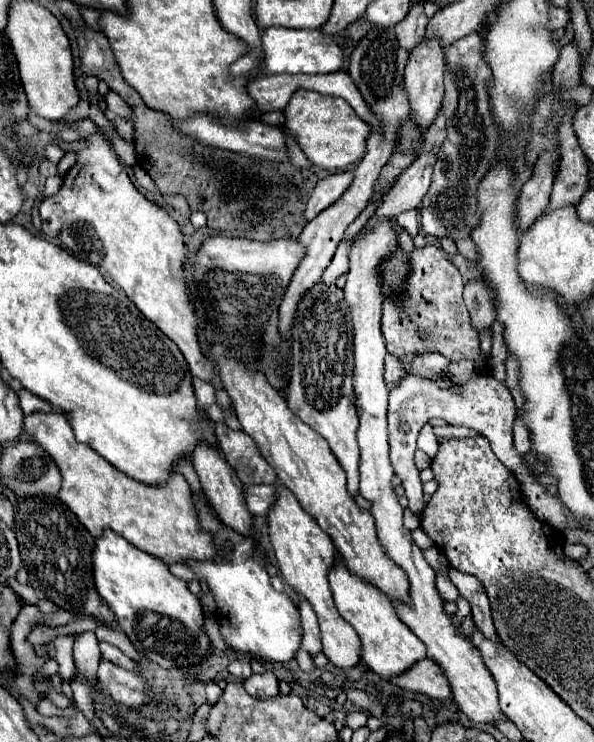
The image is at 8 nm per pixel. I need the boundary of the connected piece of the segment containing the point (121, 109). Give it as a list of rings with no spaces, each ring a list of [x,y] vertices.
[[[109,91],[109,95],[105,97],[105,103],[119,117],[125,117],[125,119],[131,119],[133,117],[133,109],[117,93],[113,93],[113,91]]]

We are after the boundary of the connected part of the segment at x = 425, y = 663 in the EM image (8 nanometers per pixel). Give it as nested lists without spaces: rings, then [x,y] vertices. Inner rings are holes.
[[[431,659],[417,661],[407,671],[395,675],[391,679],[391,683],[401,687],[401,689],[425,693],[433,699],[451,699],[445,675],[441,673],[441,669]]]

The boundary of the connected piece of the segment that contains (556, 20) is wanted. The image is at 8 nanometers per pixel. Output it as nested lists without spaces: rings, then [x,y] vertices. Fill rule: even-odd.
[[[551,7],[549,10],[551,19],[549,22],[549,29],[557,30],[565,28],[569,21],[569,11],[560,7]]]

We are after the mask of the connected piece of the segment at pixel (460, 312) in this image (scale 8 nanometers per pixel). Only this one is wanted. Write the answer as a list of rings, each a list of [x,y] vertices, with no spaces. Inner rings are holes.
[[[427,245],[427,249],[415,249],[411,253],[411,261],[413,275],[405,287],[405,301],[393,301],[393,297],[389,297],[389,301],[383,303],[381,329],[387,351],[393,355],[437,351],[451,361],[469,357],[477,361],[479,371],[485,371],[487,365],[479,351],[479,337],[473,333],[469,313],[461,297],[463,279],[459,269],[449,261],[447,253],[435,245]]]

